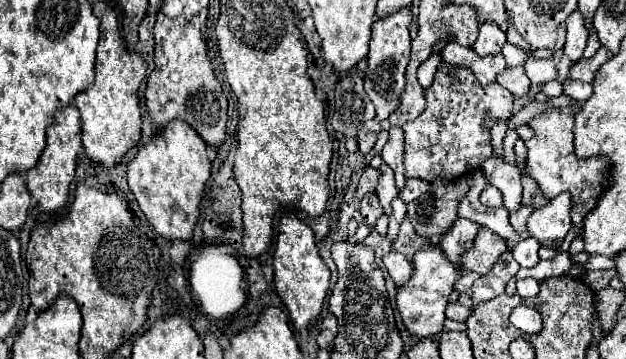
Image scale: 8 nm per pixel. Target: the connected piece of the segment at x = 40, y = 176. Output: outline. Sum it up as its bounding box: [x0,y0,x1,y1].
[26,105,82,213]

